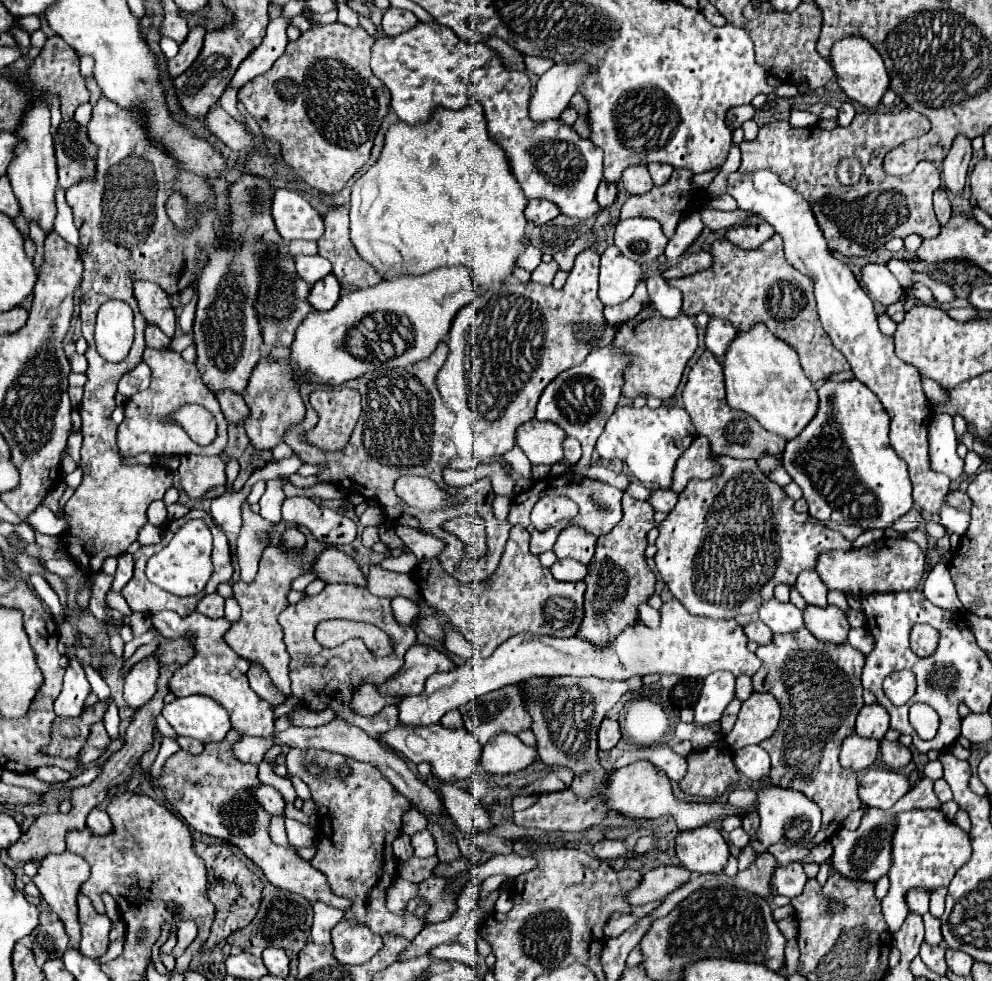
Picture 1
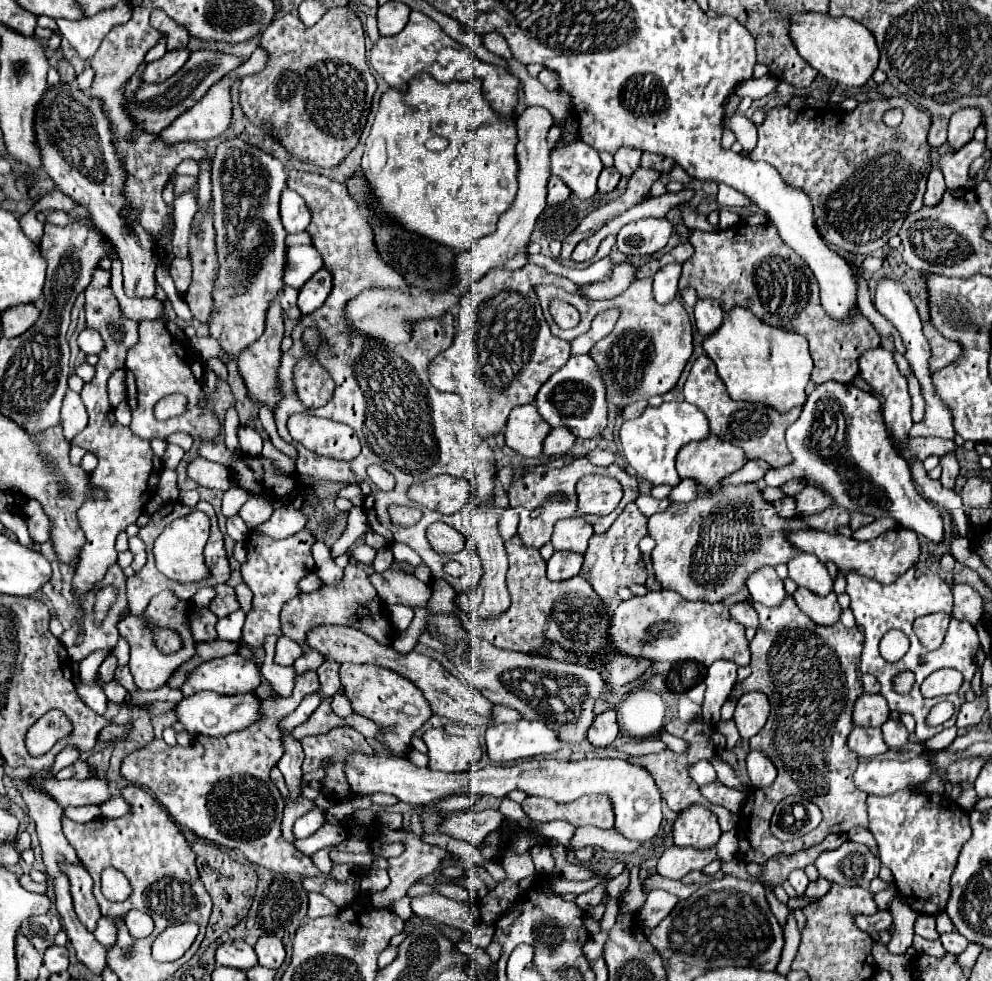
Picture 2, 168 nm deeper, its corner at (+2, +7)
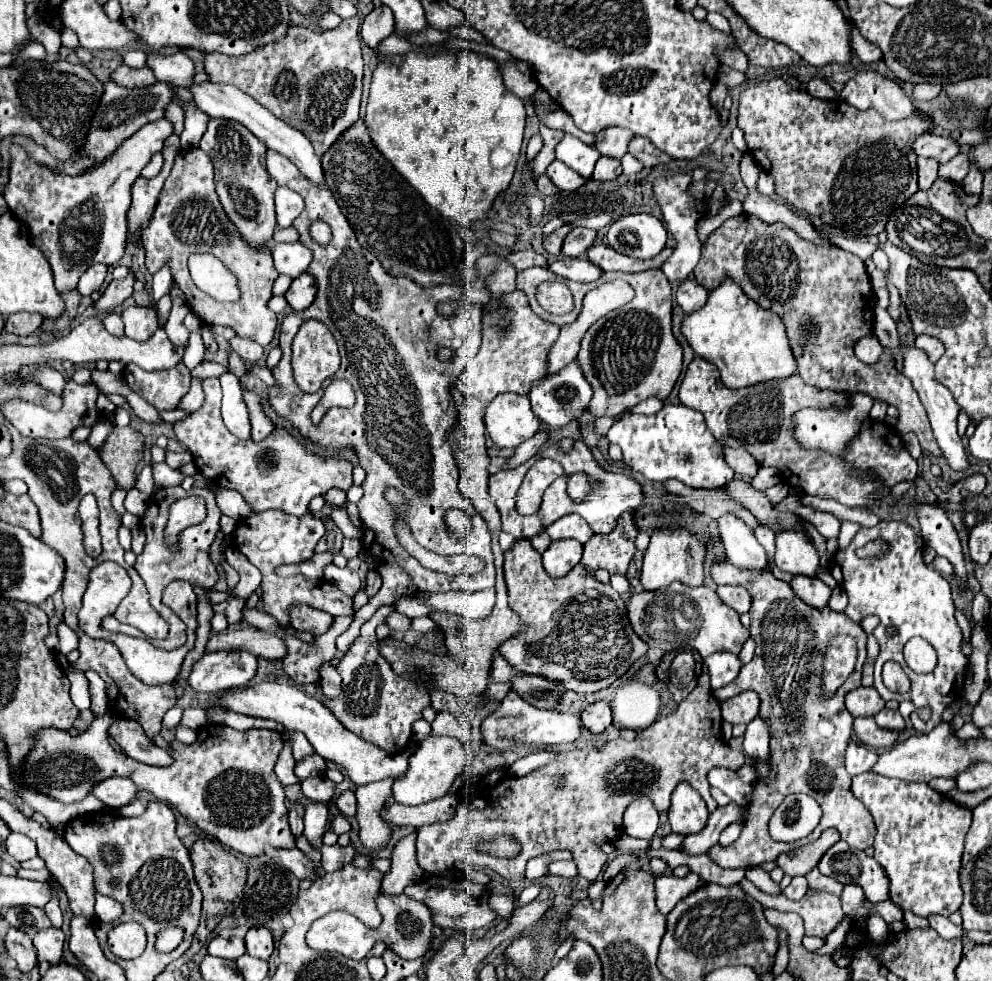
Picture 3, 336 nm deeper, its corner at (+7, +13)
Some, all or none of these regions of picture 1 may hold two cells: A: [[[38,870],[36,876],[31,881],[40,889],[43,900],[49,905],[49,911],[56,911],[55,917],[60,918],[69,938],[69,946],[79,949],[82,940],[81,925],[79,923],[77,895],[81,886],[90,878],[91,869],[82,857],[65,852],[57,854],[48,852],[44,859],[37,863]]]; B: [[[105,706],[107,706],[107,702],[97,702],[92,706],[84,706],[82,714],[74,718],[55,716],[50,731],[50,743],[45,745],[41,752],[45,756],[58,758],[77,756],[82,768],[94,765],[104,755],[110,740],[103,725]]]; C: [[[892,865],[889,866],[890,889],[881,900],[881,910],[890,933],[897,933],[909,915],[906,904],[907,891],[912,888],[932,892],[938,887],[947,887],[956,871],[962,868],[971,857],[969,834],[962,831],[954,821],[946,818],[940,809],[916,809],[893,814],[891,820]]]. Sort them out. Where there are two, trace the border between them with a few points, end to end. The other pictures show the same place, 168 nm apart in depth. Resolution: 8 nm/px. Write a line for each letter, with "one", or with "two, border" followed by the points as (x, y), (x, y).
A: one
B: two, border (102, 722), (97, 721), (90, 727), (85, 743), (77, 755)
C: one

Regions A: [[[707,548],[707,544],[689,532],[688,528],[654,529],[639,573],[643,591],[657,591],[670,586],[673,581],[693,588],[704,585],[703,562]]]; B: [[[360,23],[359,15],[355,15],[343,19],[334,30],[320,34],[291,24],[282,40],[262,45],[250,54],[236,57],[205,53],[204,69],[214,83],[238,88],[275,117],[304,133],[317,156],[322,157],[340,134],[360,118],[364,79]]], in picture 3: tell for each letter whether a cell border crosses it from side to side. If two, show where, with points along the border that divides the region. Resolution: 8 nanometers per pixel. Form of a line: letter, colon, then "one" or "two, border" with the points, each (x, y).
A: one
B: one

